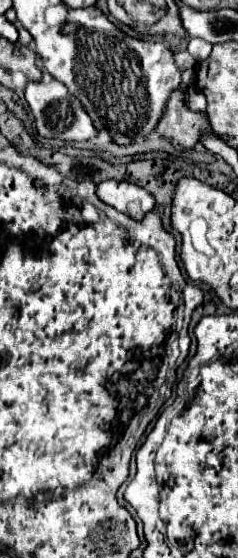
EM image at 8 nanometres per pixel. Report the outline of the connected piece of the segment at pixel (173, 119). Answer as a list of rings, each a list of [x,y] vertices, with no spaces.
[[[175,89],[167,99],[155,131],[163,137],[177,141],[181,147],[193,149],[201,141],[201,135],[209,133],[211,127],[207,115],[189,109],[185,93],[181,89]]]

